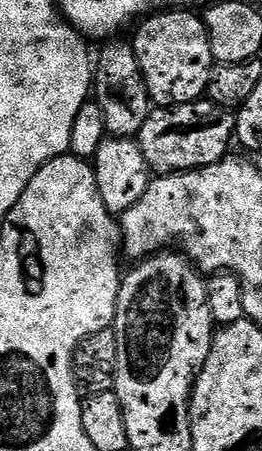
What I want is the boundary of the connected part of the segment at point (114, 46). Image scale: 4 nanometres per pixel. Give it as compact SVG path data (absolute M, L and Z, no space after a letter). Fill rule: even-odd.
M119 40L104 41L103 51L97 54L93 66L93 101L105 115L105 128L110 137L138 139L141 128L145 128L145 120L149 120L153 103L141 72L141 64L137 64L134 45L130 41L115 41Z

